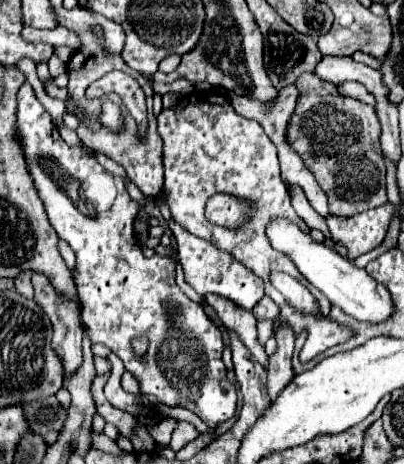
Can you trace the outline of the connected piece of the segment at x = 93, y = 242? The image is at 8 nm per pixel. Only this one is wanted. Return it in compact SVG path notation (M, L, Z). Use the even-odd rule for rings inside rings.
M22 83L22 87L20 87L20 91L18 91L16 97L18 97L16 131L18 131L20 147L22 147L22 151L24 151L24 159L26 159L26 163L28 163L28 171L30 171L30 175L32 175L32 181L36 183L36 189L40 191L40 199L44 199L44 207L46 207L46 213L48 213L48 217L50 217L52 227L56 227L58 237L64 239L64 241L72 247L72 251L76 253L76 289L78 289L80 303L82 303L82 319L84 319L84 325L88 327L88 333L90 333L92 343L102 343L102 345L106 345L112 353L116 353L116 355L124 361L124 367L138 379L142 395L154 395L154 397L158 397L158 399L160 399L162 403L166 403L166 405L180 405L180 407L184 407L184 409L188 409L188 411L194 411L210 429L214 429L218 423L230 419L230 417L234 415L234 411L236 411L236 393L226 393L226 391L230 389L230 385L212 385L212 383L220 383L220 381L226 377L226 367L224 367L224 363L222 363L222 349L224 349L222 335L220 335L218 327L210 321L210 317L204 313L202 305L190 301L190 299L180 291L180 287L176 285L176 281L174 281L174 261L172 261L170 257L160 257L160 255L154 255L154 257L150 257L150 259L144 257L144 253L142 253L142 249L140 249L140 245L135 237L134 227L132 227L132 225L134 225L134 219L136 219L136 215L138 215L138 209L140 209L138 201L130 199L130 195L128 195L128 191L126 191L122 179L118 179L118 183L116 183L116 177L110 175L96 159L88 157L88 155L86 155L84 151L80 151L78 147L70 147L70 145L60 137L58 127L52 123L50 113L48 113L48 111L42 107L42 103L36 99L36 93L34 93L34 89L32 89L30 83ZM136 337L146 337L146 339L148 339L148 349L146 349L144 359L138 359L136 353L132 355L132 345L130 345L130 341L136 339Z

